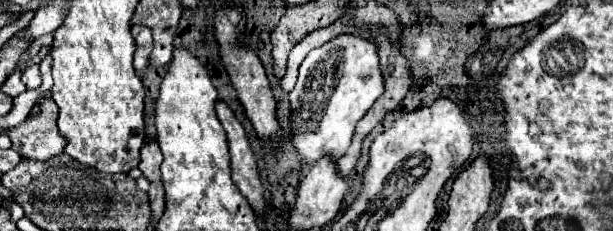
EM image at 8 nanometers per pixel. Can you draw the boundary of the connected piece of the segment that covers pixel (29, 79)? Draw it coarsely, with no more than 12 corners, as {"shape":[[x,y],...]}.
{"shape":[[28,66],[22,72],[22,82],[28,90],[42,84],[40,66]]}

